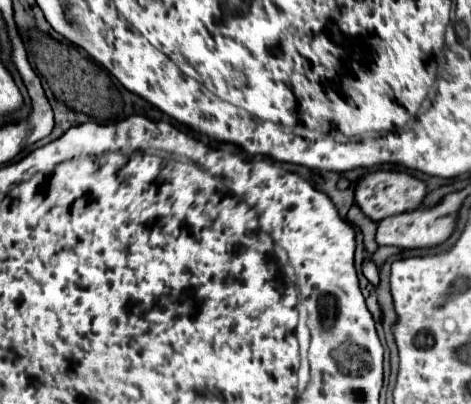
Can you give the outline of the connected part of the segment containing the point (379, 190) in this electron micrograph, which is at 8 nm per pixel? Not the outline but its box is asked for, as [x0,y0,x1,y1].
[356,169,428,223]

